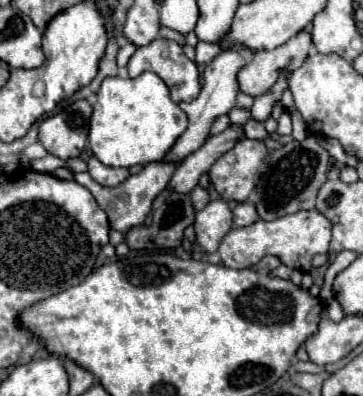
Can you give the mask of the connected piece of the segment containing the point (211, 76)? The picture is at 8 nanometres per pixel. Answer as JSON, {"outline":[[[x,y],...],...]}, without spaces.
{"outline":[[[225,50],[221,52],[217,58],[213,58],[211,64],[207,64],[205,72],[203,72],[203,86],[201,92],[195,100],[191,102],[181,102],[179,108],[187,114],[189,118],[189,126],[187,130],[177,138],[177,142],[173,144],[173,148],[165,154],[163,162],[181,162],[183,158],[187,158],[189,154],[193,154],[195,150],[199,150],[207,138],[209,138],[209,128],[215,122],[215,118],[219,118],[221,114],[227,114],[231,108],[235,108],[235,98],[239,94],[239,82],[237,82],[237,74],[241,72],[241,68],[245,66],[245,58],[235,52],[235,50]]]}

